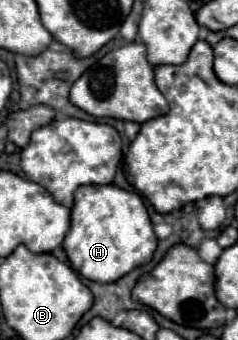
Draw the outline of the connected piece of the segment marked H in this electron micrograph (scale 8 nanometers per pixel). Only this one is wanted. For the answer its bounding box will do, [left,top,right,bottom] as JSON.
[64,184,158,284]

